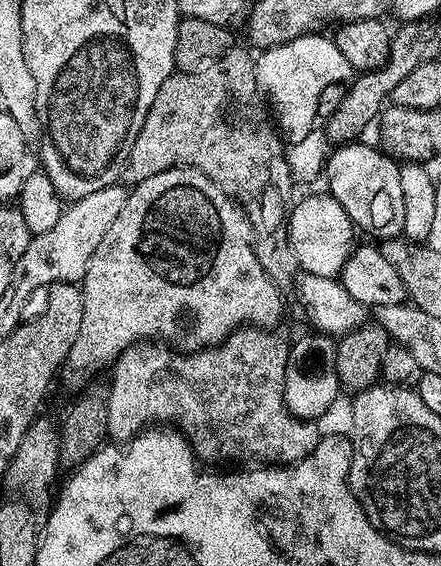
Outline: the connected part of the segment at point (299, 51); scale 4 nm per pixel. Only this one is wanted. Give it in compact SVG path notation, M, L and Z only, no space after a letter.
M322 33L300 35L287 43L267 47L257 56L256 66L258 86L262 88L272 108L279 132L286 137L298 137L303 134L302 99L308 98L309 95L310 98L317 96L318 92L328 85L342 83L352 75L348 61L344 61L344 53L340 53L333 38L326 36L325 39Z

